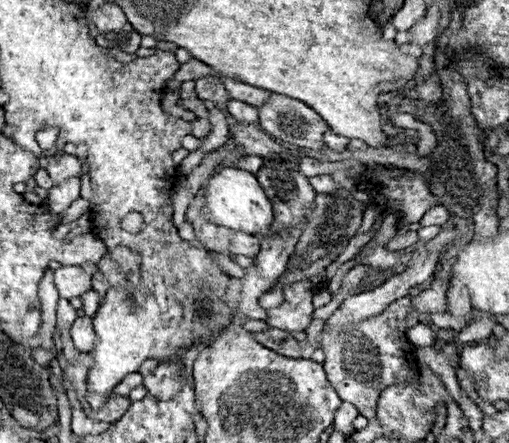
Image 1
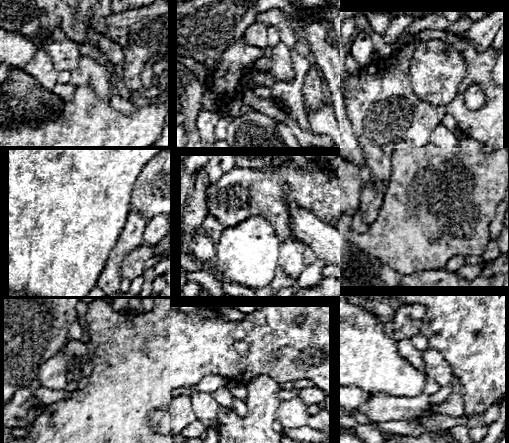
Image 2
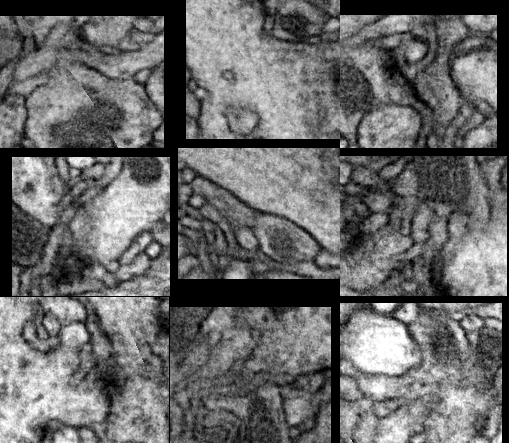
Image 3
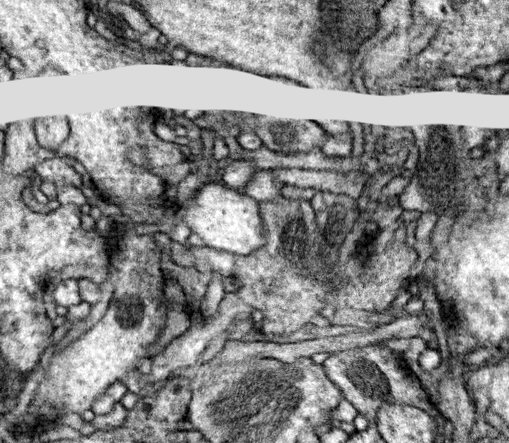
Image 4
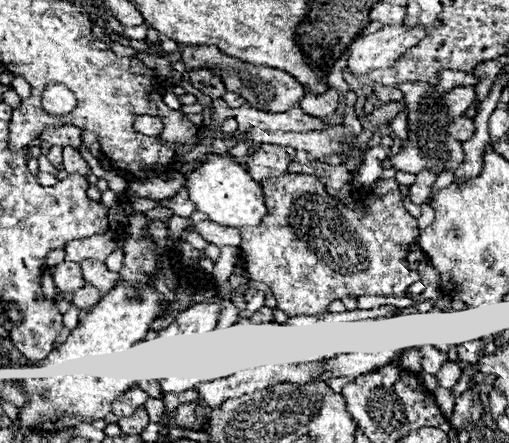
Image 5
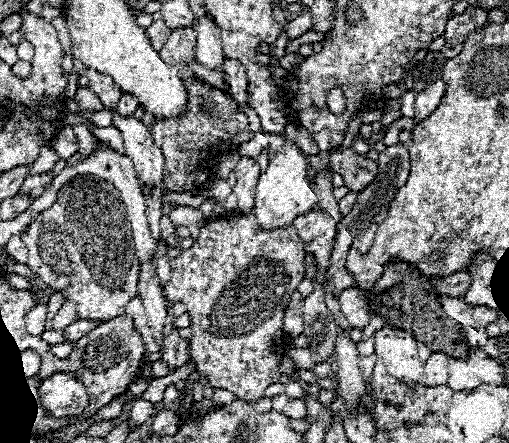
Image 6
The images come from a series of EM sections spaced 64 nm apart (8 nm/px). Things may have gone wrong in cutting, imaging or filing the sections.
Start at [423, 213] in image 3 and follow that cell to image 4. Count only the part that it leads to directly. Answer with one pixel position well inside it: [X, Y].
[427, 223]

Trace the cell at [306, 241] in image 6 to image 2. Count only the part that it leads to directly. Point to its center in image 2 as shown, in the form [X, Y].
[212, 226]

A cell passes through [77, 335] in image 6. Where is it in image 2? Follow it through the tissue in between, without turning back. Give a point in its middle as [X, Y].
[445, 140]

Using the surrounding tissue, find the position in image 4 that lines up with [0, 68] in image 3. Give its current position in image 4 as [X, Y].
[165, 346]

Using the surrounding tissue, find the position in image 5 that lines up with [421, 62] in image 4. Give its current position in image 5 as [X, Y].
[415, 53]

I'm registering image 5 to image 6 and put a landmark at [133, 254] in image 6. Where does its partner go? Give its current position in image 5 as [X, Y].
[284, 386]

